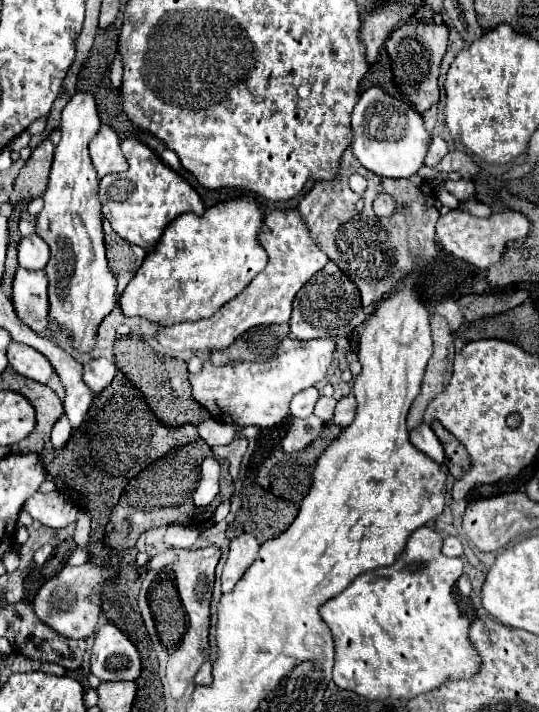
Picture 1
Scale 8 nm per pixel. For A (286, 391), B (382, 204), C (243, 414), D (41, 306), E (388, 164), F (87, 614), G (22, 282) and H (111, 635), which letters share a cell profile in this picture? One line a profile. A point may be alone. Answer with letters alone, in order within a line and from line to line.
A C
B
D G
E
F
H

